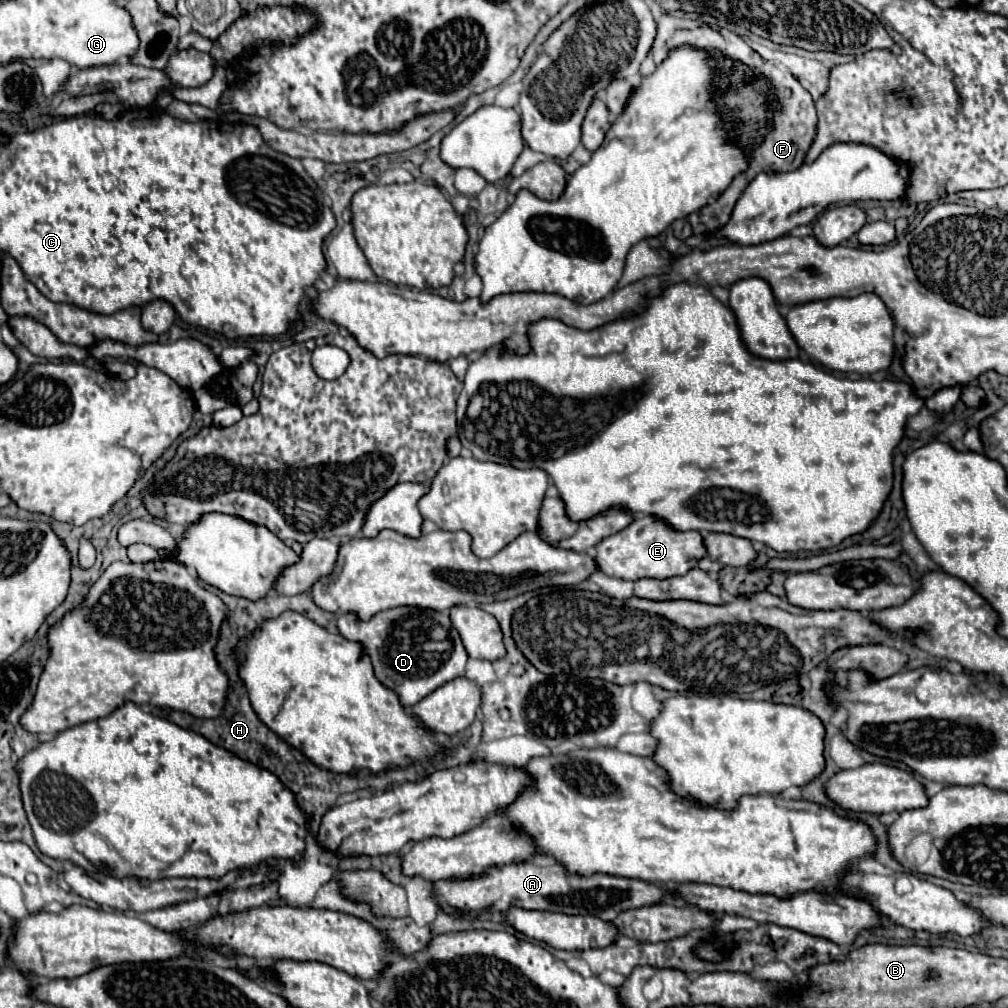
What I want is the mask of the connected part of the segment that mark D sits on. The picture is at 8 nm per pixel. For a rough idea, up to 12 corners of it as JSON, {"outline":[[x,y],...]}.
{"outline":[[396,607],[338,629],[416,705],[464,675],[450,617]]}

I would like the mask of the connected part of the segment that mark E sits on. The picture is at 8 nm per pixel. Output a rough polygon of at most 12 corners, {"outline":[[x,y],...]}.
{"outline":[[640,513],[596,545],[620,579],[684,575],[706,557],[698,531]]}

